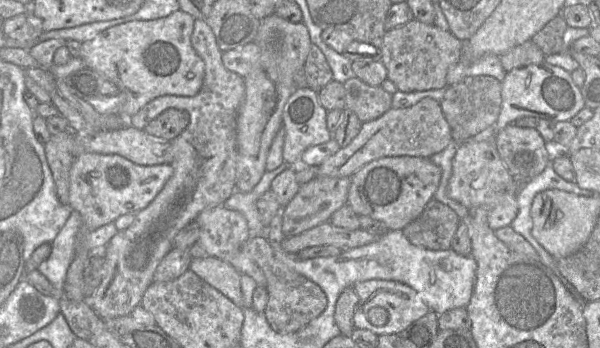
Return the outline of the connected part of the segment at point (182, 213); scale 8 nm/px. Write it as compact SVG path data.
M195 19L191 43L205 64L205 77L200 91L193 97L177 95L157 97L127 119L127 123L130 126L144 129L151 120L170 108L185 110L190 116L187 128L171 141L173 152L171 165L174 169L172 177L152 202L135 214L135 220L132 225L128 229L118 232L105 247L103 279L93 295L88 297L90 306L103 320L130 315L136 306L141 305L144 293L153 283L157 266L172 249L172 242L175 236L183 228L195 221L203 210L223 206L225 201L234 192L239 192L236 191L237 117L245 98L245 81L242 76L228 70L223 65L221 59L223 52L220 50L216 37L206 20Z

